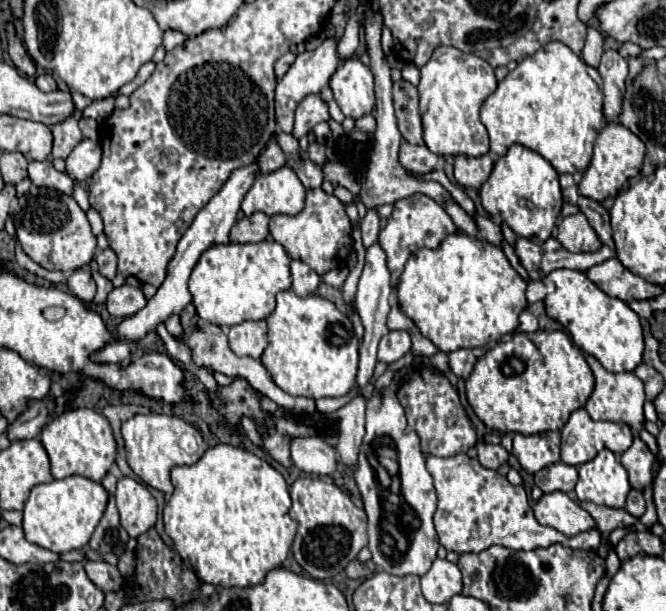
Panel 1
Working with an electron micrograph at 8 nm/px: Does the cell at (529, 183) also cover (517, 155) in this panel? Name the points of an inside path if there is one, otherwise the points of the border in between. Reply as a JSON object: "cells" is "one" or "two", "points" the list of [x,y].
{"cells":"one","points":[[519,179]]}

